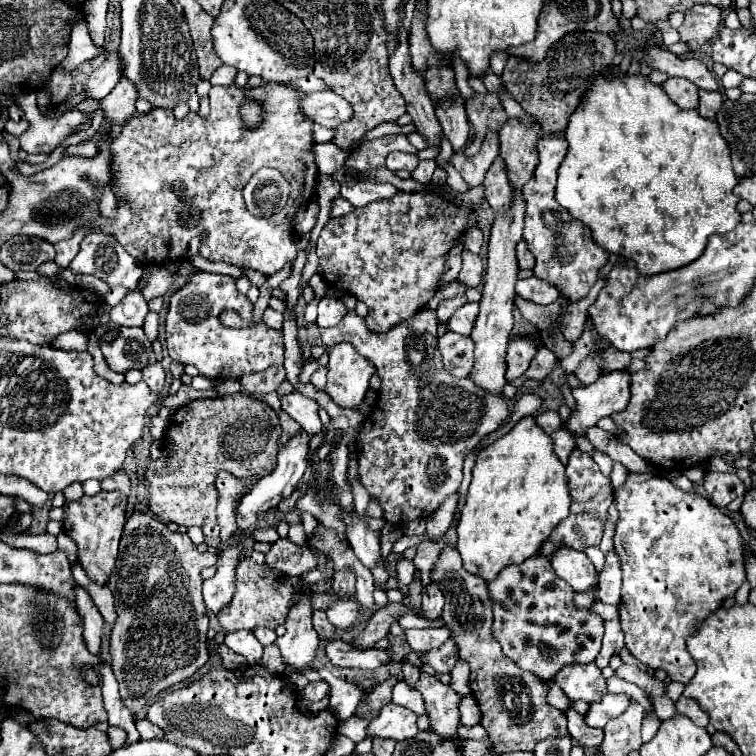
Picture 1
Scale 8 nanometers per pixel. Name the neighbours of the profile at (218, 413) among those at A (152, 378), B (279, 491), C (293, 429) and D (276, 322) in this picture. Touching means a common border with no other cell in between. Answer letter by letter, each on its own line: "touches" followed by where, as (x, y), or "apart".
A: apart
B: touches (274, 466)
C: touches (280, 429)
D: apart

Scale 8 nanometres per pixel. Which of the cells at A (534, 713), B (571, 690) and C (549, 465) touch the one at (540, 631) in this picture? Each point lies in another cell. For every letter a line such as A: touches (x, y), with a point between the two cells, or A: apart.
A: touches (498, 640)
B: touches (571, 663)
C: touches (511, 565)

